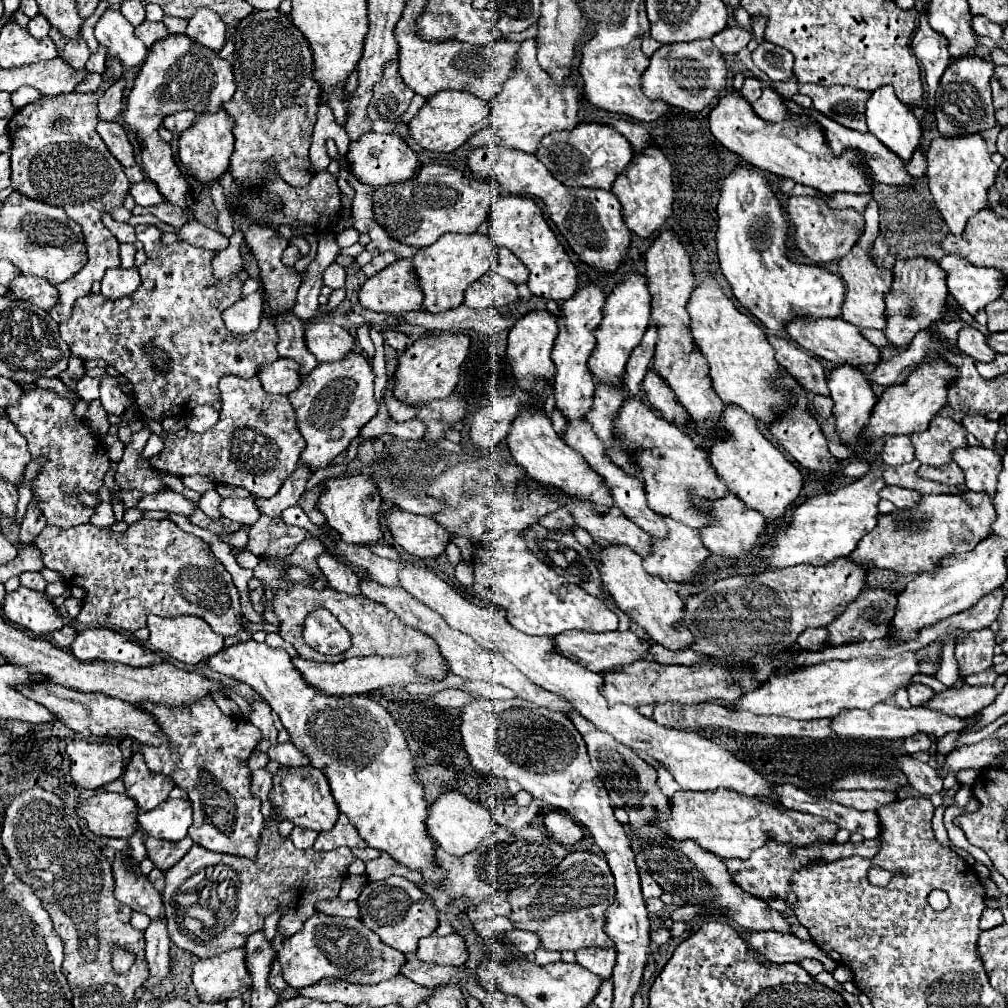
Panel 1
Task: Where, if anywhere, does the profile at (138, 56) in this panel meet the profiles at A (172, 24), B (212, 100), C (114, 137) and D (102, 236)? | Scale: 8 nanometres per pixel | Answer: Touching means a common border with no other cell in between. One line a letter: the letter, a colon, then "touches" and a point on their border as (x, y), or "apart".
A: apart
B: touches (145, 57)
C: apart
D: touches (118, 59)

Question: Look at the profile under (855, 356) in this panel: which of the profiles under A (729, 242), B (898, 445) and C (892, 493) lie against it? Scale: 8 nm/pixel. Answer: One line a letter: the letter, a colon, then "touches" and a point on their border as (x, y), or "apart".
A: touches (811, 318)
B: apart
C: apart

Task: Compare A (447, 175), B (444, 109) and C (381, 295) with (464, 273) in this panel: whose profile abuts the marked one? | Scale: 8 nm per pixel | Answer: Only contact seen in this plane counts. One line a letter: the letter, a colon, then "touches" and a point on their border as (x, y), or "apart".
A: touches (447, 233)
B: apart
C: touches (417, 282)

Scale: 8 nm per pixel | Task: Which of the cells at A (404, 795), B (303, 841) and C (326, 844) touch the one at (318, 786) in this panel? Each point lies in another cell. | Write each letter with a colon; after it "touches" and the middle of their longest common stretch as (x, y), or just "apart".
A: touches (329, 785)
B: touches (307, 828)
C: touches (333, 827)

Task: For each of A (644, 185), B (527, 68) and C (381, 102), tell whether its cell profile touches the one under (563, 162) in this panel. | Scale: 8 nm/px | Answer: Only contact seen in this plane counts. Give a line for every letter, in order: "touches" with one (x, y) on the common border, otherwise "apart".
A: touches (622, 172)
B: touches (555, 132)
C: apart

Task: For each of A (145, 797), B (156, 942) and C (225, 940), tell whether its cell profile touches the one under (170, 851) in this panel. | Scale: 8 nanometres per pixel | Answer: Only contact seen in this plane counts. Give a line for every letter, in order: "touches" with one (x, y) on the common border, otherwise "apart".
A: apart
B: apart
C: touches (180, 859)

